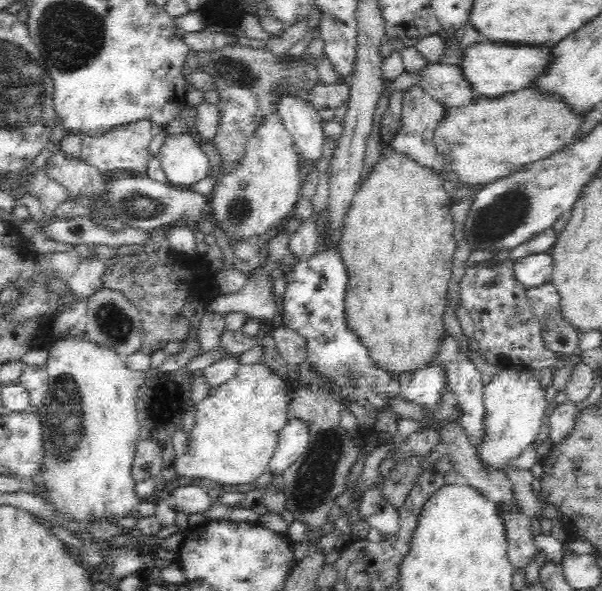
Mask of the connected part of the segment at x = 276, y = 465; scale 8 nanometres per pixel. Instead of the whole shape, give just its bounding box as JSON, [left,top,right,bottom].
[269,416,310,475]

